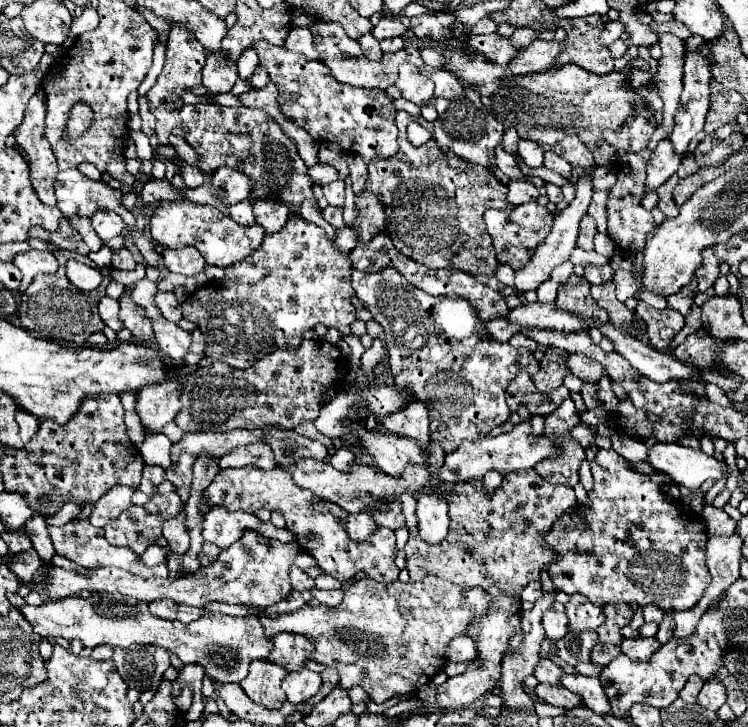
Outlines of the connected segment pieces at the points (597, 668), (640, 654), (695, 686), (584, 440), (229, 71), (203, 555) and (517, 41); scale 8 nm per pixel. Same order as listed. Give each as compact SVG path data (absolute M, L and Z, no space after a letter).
M578 662L576 664L576 670L578 670L578 674L592 676L592 678L598 678L602 674L602 666L600 664L594 664L594 662Z
M634 638L634 640L622 640L622 652L634 660L634 662L646 662L658 648L660 644L656 638Z
M690 676L690 680L686 682L686 686L682 688L682 692L680 692L680 698L684 700L684 702L690 702L690 704L696 704L696 700L698 700L698 694L700 694L700 690L702 690L702 680L698 680L698 676Z
M584 422L576 424L576 426L570 430L570 434L572 434L572 438L574 438L574 440L584 448L584 450L588 450L588 448L592 446L594 438L596 438L594 430L592 430L588 424L584 424Z
M208 56L206 66L202 70L202 84L210 94L230 92L236 80L238 80L236 64L230 64L230 60L222 60L222 56Z
M204 542L204 544L202 544L202 552L200 552L200 562L202 562L202 564L210 564L210 562L216 560L218 554L220 554L220 550L218 550L216 544Z
M516 28L516 32L510 36L510 40L516 48L526 48L530 42L538 40L538 34L540 32L536 32L532 28Z

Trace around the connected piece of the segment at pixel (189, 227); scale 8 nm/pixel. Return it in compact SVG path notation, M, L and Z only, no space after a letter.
M186 202L156 204L152 220L150 220L150 234L158 244L166 248L194 246L200 250L200 254L204 256L208 264L222 266L222 268L254 252L254 248L258 248L258 244L264 238L264 230L258 224L240 226L230 216L214 216L212 208L206 208L200 204L186 204Z

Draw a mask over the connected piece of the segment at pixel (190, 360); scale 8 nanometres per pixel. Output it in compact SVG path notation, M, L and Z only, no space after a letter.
M194 330L192 332L192 346L190 346L190 352L186 356L186 364L198 364L206 352L206 338L200 330Z

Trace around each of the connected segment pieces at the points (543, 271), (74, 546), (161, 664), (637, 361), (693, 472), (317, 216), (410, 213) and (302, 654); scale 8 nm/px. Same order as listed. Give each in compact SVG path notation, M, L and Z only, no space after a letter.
M580 176L574 184L576 188L576 196L574 200L568 204L568 208L564 208L556 218L554 218L554 226L550 230L550 234L546 236L546 240L538 246L534 258L530 260L530 264L526 264L522 270L518 270L518 278L514 282L514 286L518 288L518 292L528 292L528 290L536 290L552 272L552 268L556 264L560 264L562 260L566 260L570 256L570 252L574 250L576 246L576 238L578 238L578 222L580 218L586 214L588 210L588 204L590 204L590 198L592 198L592 176Z
M88 518L70 521L63 526L48 525L48 533L56 554L60 554L60 556L64 556L64 558L68 558L68 560L74 560L76 564L86 566L86 568L90 568L90 570L102 568L102 566L116 566L116 568L134 572L134 574L138 574L138 576L142 576L142 578L168 578L168 576L170 576L170 572L168 572L168 568L166 568L166 562L164 562L164 564L158 564L158 566L142 566L142 564L140 564L140 556L136 556L134 552L130 552L130 548L112 546L112 544L104 538L104 530L102 530L102 528L94 528Z
M144 644L130 648L114 648L114 664L118 674L128 684L140 692L158 688L162 674L170 666L170 654L164 648Z
M610 322L600 330L604 336L608 336L614 342L618 354L622 354L640 374L644 374L654 382L668 382L668 380L698 376L698 370L694 370L694 366L682 364L676 358L664 352L658 352L640 340L634 340L632 336L622 336L622 332L618 332Z
M658 442L648 448L646 462L658 470L672 476L674 482L684 484L694 490L706 480L718 480L728 476L728 466L718 462L714 456L704 454L702 450L692 450L676 442Z
M303 202L300 206L299 214L305 221L316 223L316 225L324 228L325 232L328 232L328 236L332 238L332 242L335 242L335 229L323 219L321 209L315 202Z
M404 110L396 112L400 150L386 160L372 162L366 182L366 188L378 192L386 204L386 232L392 244L404 256L428 268L458 268L468 274L494 272L498 260L482 214L494 200L506 198L506 186L486 168L470 168L470 164L462 164L462 160L458 160L458 166L450 166L448 158L438 152L434 138L418 148L412 146L406 140L410 120L432 130L432 124L424 118L414 118Z
M280 632L272 640L274 652L268 656L268 660L274 660L276 664L286 664L288 672L298 672L306 668L306 662L310 662L310 654L314 652L312 640L292 632Z

